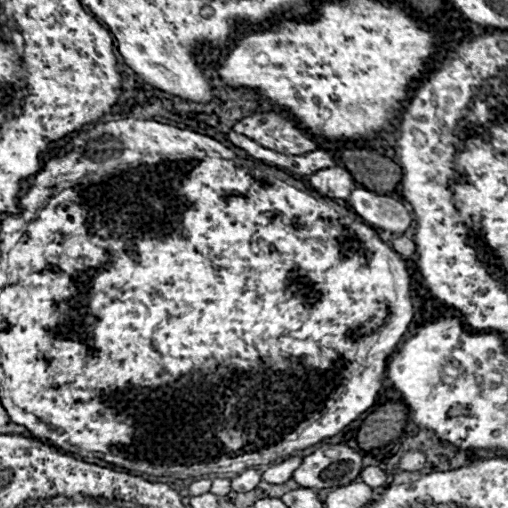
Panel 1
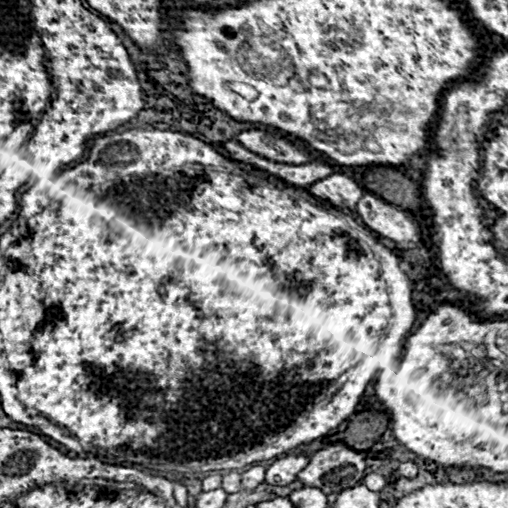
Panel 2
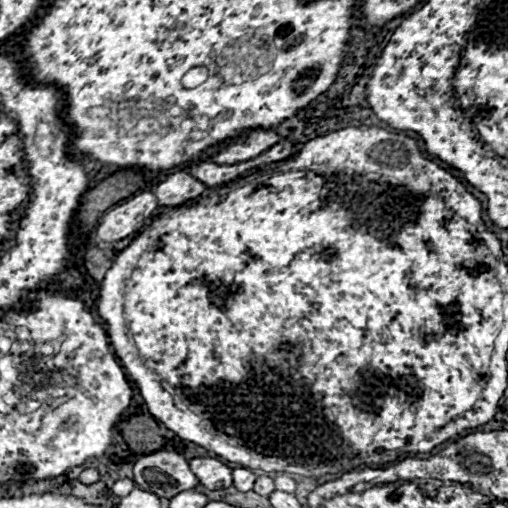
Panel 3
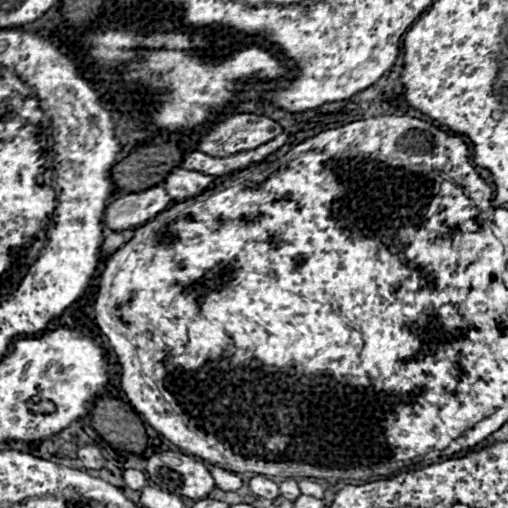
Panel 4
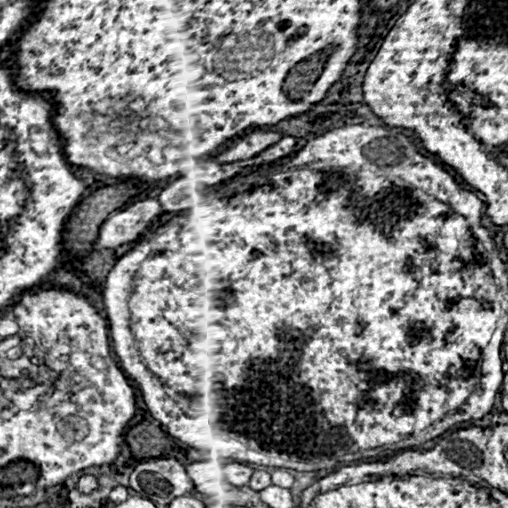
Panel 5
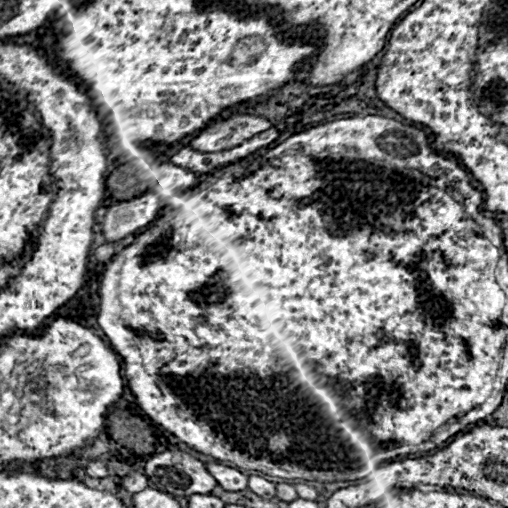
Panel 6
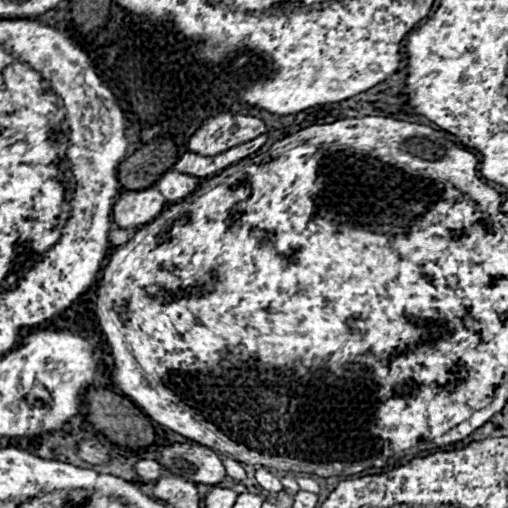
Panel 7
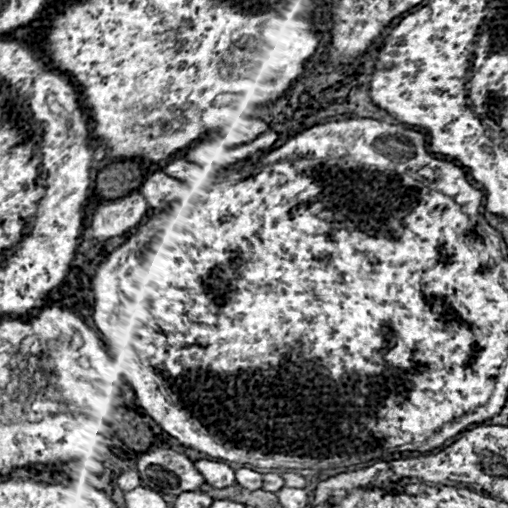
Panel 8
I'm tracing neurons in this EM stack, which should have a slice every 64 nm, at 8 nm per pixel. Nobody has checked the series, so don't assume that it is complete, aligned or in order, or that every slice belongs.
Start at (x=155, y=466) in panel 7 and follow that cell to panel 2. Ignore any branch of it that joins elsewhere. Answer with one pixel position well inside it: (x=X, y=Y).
(x=374, y=481)

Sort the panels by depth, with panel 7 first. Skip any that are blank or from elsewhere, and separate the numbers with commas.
7, 4, 1, 6, 8, 2, 3, 5

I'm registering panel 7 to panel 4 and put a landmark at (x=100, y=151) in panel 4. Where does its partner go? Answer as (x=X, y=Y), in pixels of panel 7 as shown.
(x=107, y=150)

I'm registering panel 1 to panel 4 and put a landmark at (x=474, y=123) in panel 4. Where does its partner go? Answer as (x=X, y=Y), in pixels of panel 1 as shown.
(x=37, y=128)

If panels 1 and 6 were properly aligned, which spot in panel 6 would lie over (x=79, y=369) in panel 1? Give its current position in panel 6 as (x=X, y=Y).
(x=425, y=364)

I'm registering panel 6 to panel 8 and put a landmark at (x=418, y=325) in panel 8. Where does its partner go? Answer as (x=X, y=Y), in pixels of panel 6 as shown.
(x=412, y=321)

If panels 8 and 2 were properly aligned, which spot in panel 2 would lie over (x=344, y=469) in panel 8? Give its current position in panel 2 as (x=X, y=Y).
(x=156, y=474)

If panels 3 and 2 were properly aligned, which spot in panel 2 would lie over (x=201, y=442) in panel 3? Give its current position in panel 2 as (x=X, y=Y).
(x=301, y=439)

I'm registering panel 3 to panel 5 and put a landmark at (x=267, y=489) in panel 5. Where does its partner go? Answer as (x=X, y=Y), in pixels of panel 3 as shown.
(x=268, y=493)

